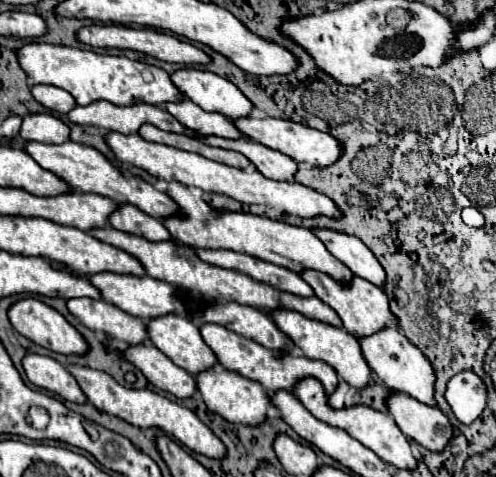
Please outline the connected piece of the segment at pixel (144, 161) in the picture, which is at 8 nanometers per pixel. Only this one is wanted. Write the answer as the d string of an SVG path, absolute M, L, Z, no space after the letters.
M107 132L105 140L109 140L109 146L113 148L115 156L125 162L125 164L133 164L139 166L143 170L147 170L149 174L169 182L169 180L177 180L185 186L195 186L201 188L205 192L219 192L225 196L231 196L243 204L267 204L273 208L279 208L281 212L289 212L301 218L311 218L317 214L325 214L325 216L339 216L337 206L321 192L315 192L307 186L301 186L295 180L269 180L265 178L261 172L257 172L255 166L249 168L233 168L227 164L219 164L213 162L209 158L203 158L199 154L193 152L185 152L173 146L165 146L165 144L155 144L155 142L147 142L143 140L139 134L119 134L119 132Z

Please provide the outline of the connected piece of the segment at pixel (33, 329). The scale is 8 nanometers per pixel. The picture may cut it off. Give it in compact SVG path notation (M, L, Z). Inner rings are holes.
M37 298L17 300L9 308L7 314L9 314L9 320L17 332L21 332L25 338L33 340L35 344L41 344L43 348L49 348L59 354L85 354L85 350L87 350L83 336L57 310L53 310L51 306L47 306L45 302L41 302Z

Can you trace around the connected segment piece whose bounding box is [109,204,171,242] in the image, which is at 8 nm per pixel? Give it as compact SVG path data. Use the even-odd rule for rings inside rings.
M119 204L117 210L113 210L111 216L109 216L109 224L113 228L117 228L117 230L143 236L143 238L147 238L151 242L171 238L169 232L165 232L165 228L161 228L161 222L157 218L141 212L133 204Z

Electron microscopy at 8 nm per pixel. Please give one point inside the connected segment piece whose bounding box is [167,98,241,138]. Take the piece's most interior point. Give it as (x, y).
(187, 112)

